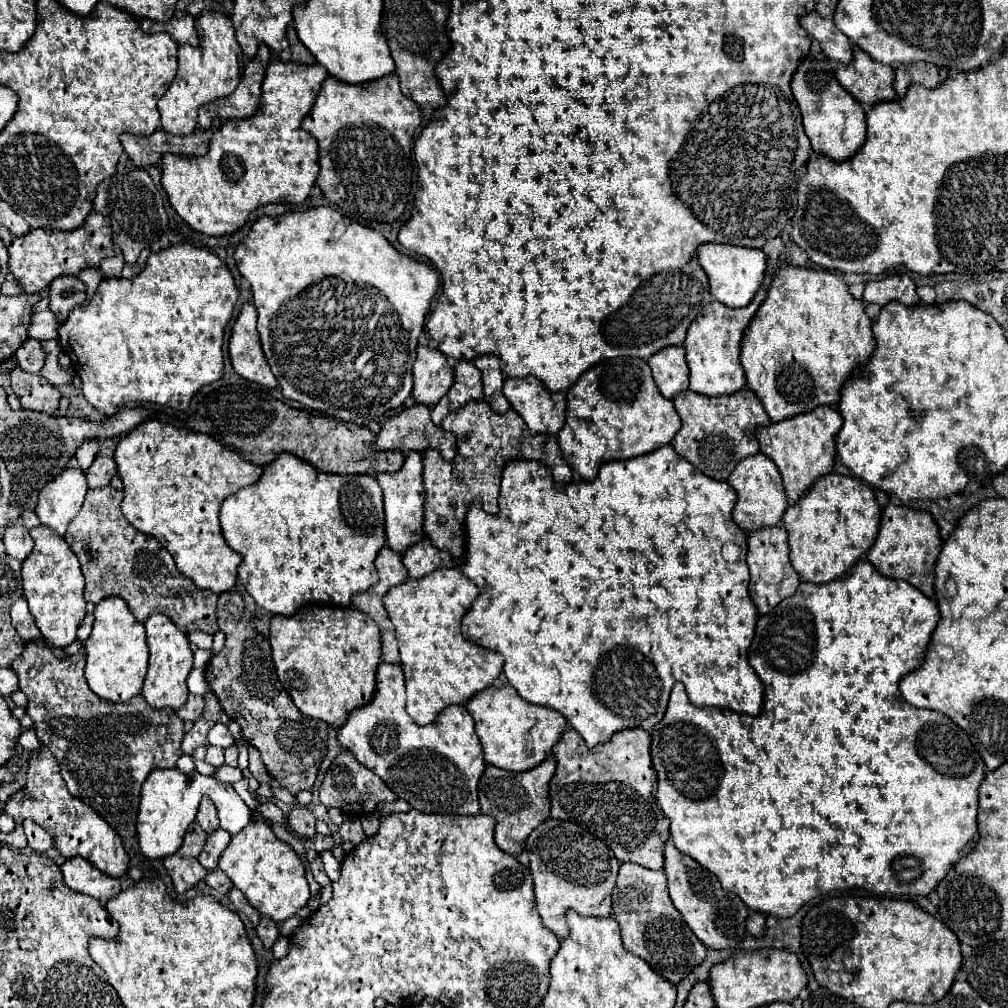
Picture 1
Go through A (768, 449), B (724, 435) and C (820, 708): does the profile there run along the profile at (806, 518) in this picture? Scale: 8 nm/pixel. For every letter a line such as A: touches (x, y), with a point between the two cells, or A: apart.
A: touches (809, 487)
B: apart
C: touches (834, 578)

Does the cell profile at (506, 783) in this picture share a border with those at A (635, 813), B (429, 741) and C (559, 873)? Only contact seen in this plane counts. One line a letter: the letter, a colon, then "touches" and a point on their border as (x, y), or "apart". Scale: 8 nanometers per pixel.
A: touches (549, 783)
B: touches (477, 789)
C: touches (533, 830)

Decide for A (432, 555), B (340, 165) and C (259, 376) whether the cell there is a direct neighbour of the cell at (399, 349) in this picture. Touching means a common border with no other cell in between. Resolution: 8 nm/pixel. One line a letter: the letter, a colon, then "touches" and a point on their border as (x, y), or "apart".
A: apart
B: touches (344, 214)
C: touches (261, 345)

